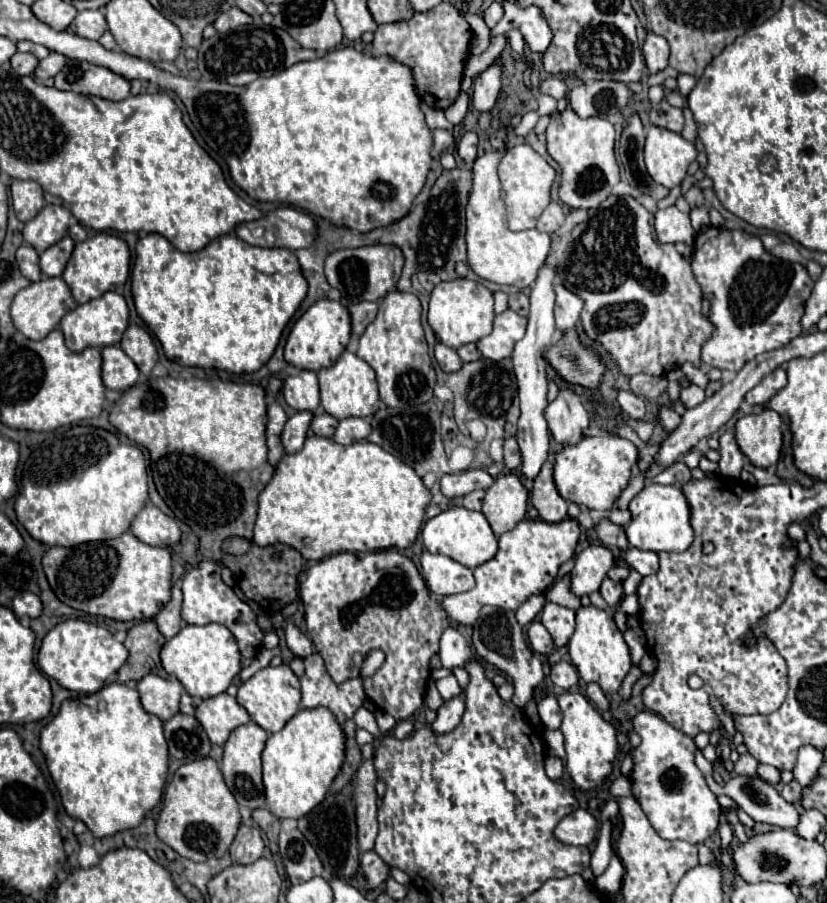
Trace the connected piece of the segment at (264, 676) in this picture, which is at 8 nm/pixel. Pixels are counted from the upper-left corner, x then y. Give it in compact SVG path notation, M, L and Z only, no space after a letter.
M281 664L275 668L267 666L239 686L237 702L249 712L251 720L257 722L263 730L279 732L287 724L287 720L295 716L299 710L299 702L301 702L299 678L293 674L293 670L287 664Z

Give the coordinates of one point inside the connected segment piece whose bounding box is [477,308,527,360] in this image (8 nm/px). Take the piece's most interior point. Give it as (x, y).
(509, 327)

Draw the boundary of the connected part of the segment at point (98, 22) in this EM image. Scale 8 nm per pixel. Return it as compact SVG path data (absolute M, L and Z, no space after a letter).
M83 10L77 14L75 22L71 22L69 30L87 40L99 40L107 30L107 20L103 10Z

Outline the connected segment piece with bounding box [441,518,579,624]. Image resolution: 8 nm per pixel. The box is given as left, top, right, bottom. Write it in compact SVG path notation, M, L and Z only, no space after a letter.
M565 518L557 524L543 520L521 520L513 530L499 536L497 556L473 570L477 582L475 588L443 598L441 606L457 624L473 624L479 618L481 606L485 604L503 610L517 610L531 594L541 594L547 586L551 586L559 566L575 554L577 538L579 524L573 518Z

